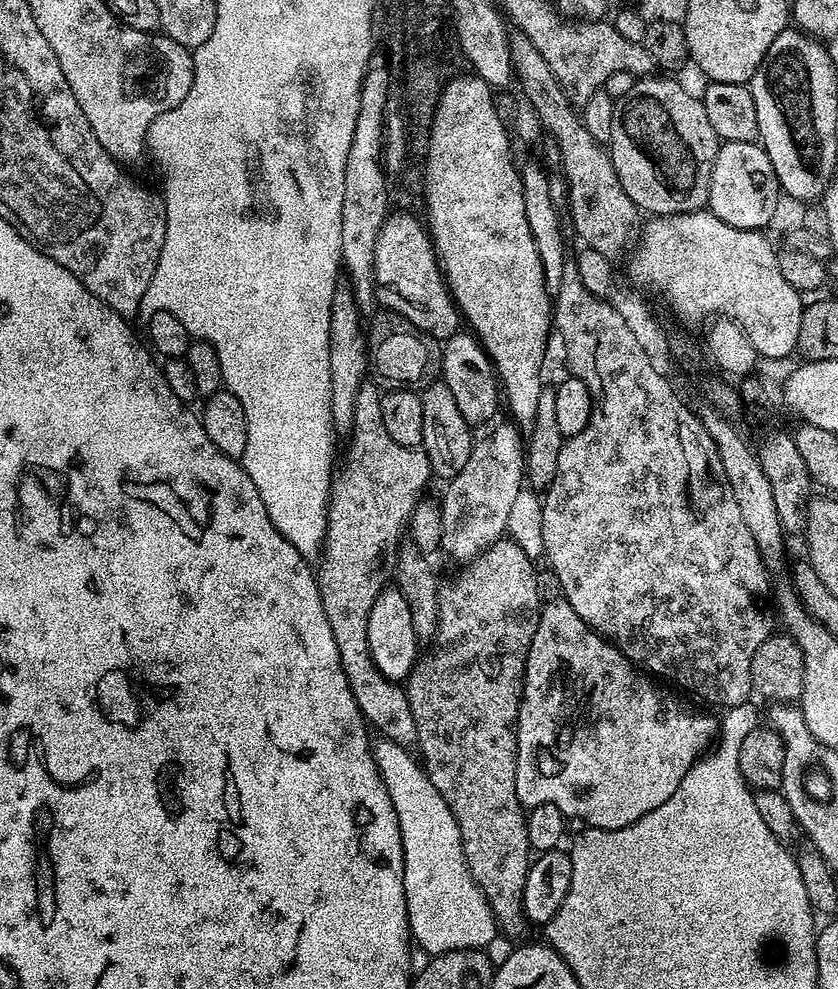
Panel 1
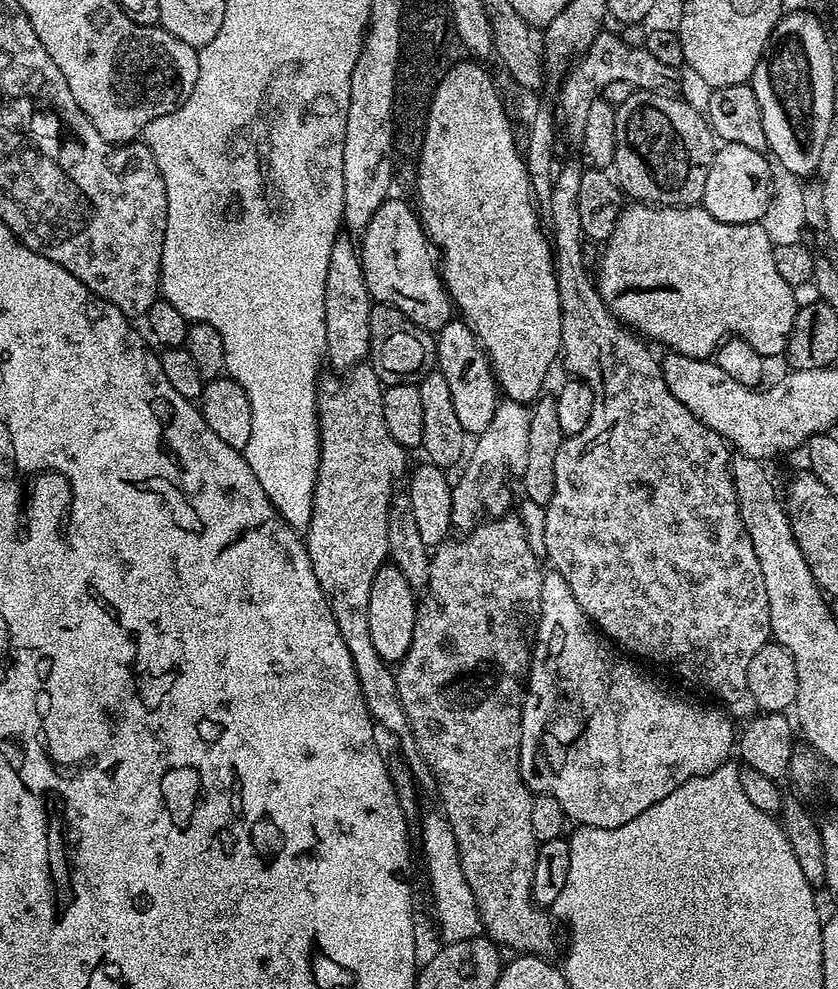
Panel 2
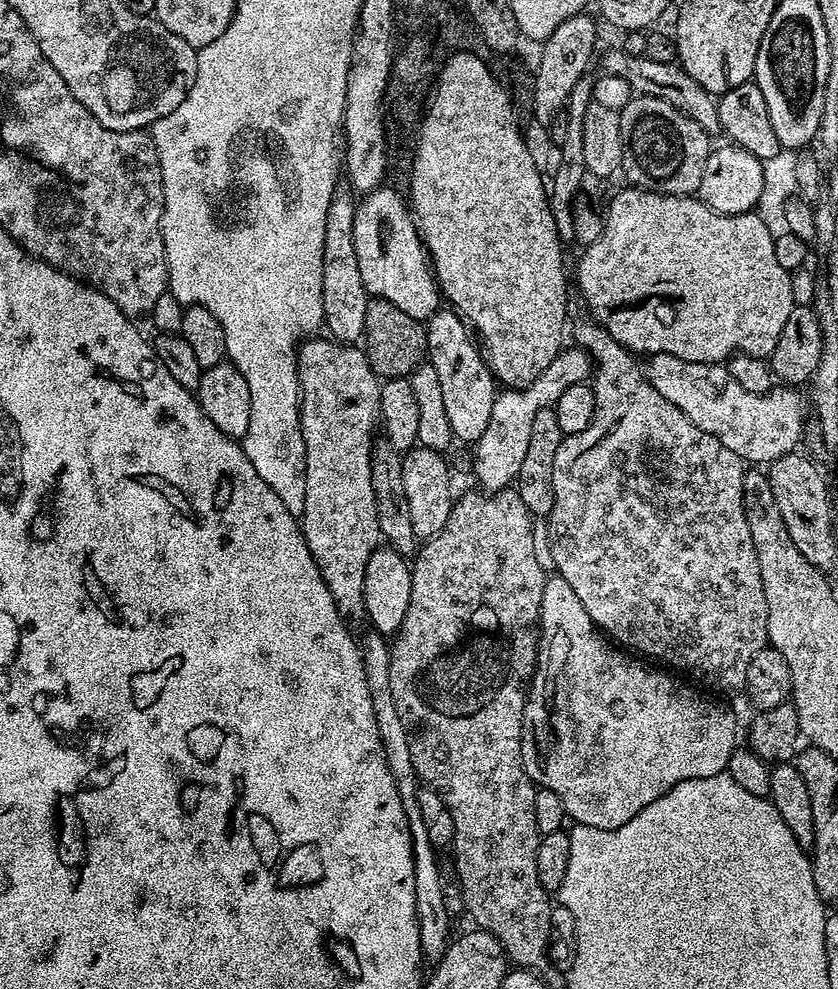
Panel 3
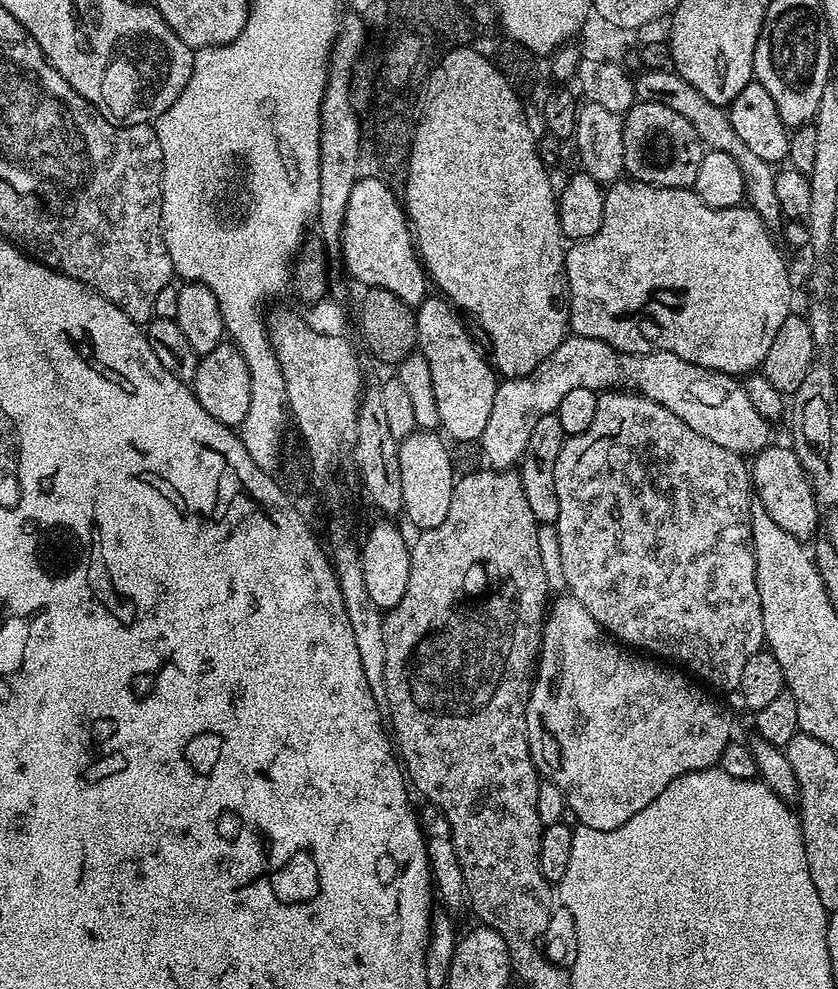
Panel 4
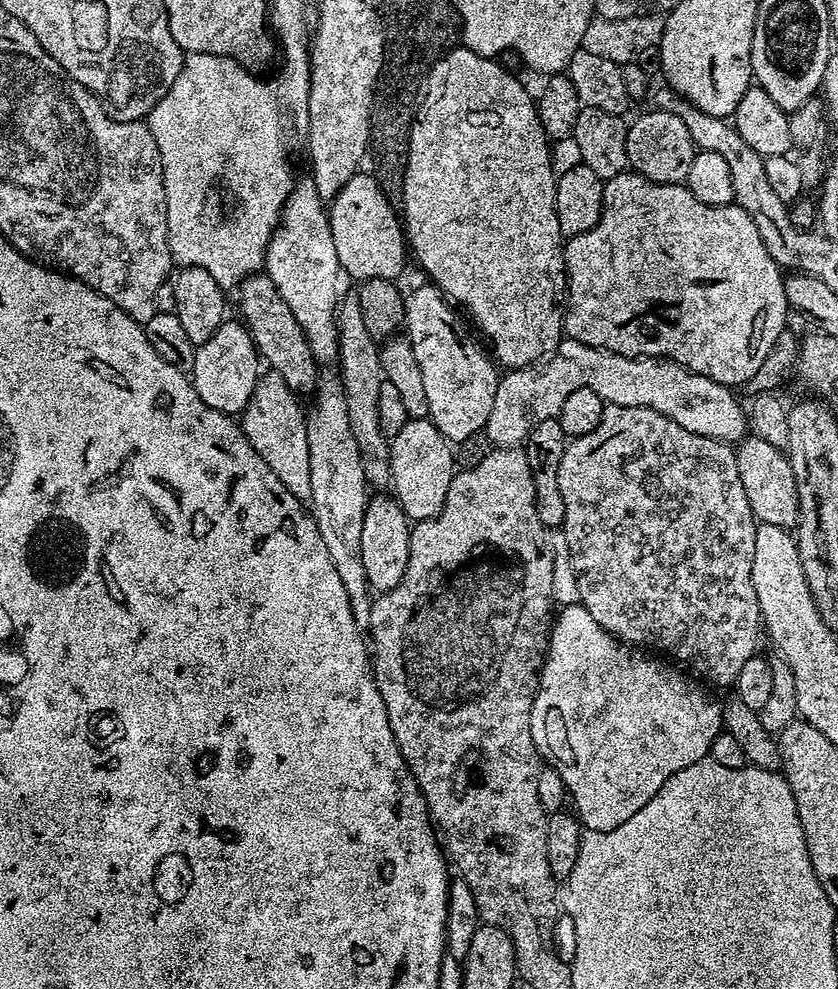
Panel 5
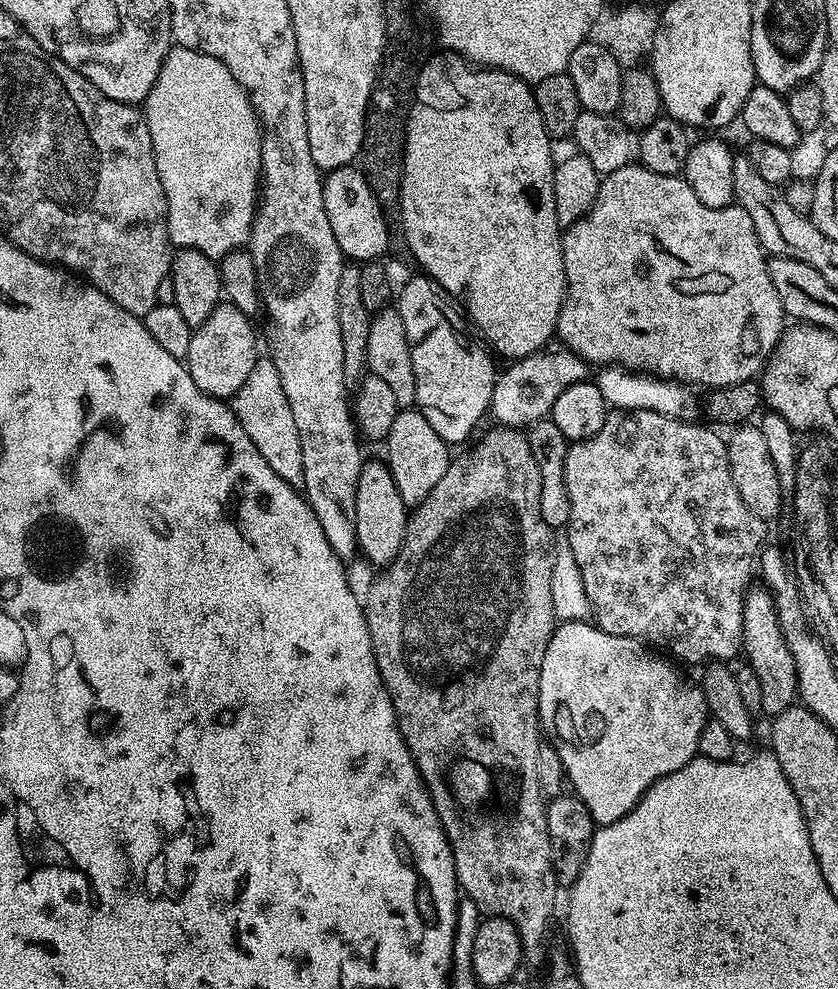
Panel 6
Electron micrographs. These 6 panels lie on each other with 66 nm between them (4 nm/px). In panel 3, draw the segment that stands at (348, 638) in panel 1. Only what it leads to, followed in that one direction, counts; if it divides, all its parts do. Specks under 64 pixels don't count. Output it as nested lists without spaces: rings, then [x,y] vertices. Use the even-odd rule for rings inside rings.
[[[308,338],[299,345],[296,358],[296,369],[300,379],[300,429],[302,430],[302,442],[304,443],[304,474],[306,482],[306,502],[304,512],[298,518],[300,521],[300,533],[304,536],[306,546],[338,606],[340,615],[345,618],[360,616],[364,610],[364,579],[366,578],[366,562],[370,562],[370,556],[381,547],[382,537],[378,526],[378,506],[374,498],[374,482],[372,481],[372,445],[374,435],[372,431],[377,431],[378,421],[380,420],[380,385],[381,377],[376,375],[376,371],[370,366],[367,351],[356,344],[342,344],[331,338],[316,340],[320,338]]]

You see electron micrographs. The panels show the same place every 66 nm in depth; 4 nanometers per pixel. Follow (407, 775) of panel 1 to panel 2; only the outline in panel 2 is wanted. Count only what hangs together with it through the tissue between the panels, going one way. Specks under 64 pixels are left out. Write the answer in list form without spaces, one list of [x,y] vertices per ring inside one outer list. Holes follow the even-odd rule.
[[[425,815],[424,826],[424,868],[428,871],[428,888],[432,891],[432,908],[436,911],[436,920],[440,923],[440,936],[444,944],[453,944],[469,940],[481,935],[482,925],[478,906],[474,902],[474,894],[470,894],[470,886],[466,882],[466,874],[462,874],[460,851],[452,828],[443,815]]]

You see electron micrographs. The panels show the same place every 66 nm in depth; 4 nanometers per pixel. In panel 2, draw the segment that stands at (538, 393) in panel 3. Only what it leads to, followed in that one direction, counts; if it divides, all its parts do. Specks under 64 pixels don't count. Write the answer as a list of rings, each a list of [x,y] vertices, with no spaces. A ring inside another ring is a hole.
[[[505,399],[497,403],[494,418],[490,418],[490,426],[482,430],[475,437],[476,445],[471,445],[463,465],[464,473],[460,481],[451,485],[452,489],[452,525],[453,529],[464,528],[471,530],[485,518],[495,518],[505,515],[512,504],[512,491],[517,491],[520,480],[526,474],[526,453],[528,436],[530,435],[530,408],[527,404],[519,404],[513,400]]]

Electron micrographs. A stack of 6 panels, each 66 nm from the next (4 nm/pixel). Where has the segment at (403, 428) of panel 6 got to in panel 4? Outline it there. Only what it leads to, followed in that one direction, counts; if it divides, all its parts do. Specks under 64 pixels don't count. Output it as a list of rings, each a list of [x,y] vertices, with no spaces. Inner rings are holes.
[[[417,430],[399,441],[399,465],[402,477],[403,515],[419,531],[440,526],[450,510],[450,498],[456,481],[452,458],[443,440],[432,430]]]

